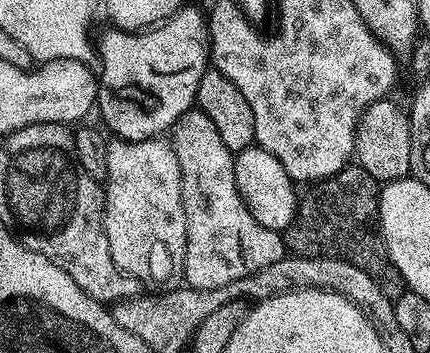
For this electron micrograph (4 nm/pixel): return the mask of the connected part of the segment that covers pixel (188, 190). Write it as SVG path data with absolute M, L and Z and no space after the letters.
M193 107L185 115L181 115L169 130L169 140L177 155L177 167L181 167L181 199L187 216L187 246L183 256L182 276L187 277L186 284L192 289L216 289L225 287L225 283L233 283L242 277L251 277L261 267L269 267L269 263L277 263L285 255L285 237L278 229L261 227L253 215L249 215L249 207L241 199L235 182L235 158L221 143L221 135L209 115L205 115L198 107Z

